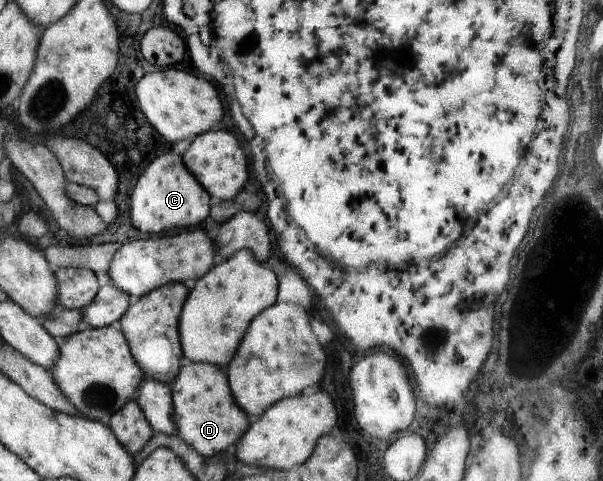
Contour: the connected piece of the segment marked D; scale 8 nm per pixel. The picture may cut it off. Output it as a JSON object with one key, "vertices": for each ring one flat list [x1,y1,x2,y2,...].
{"vertices":[[184,361,175,378,172,388,173,413,176,435,199,455,212,458,218,453,231,451,231,445,247,431,247,415,237,407,231,397,231,389,225,369,207,362]]}

